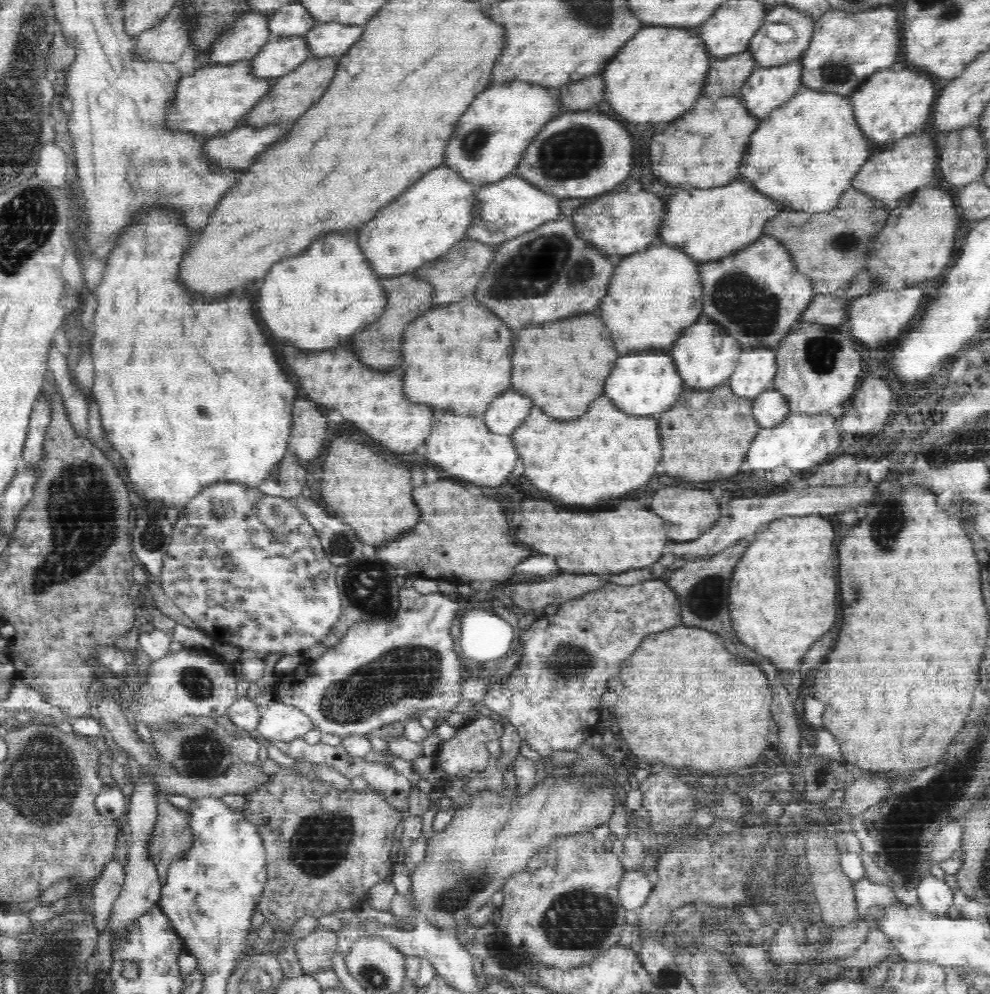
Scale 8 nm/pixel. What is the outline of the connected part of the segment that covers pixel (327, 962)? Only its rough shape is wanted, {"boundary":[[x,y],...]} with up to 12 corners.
{"boundary":[[318,928],[294,949],[303,974],[332,970],[338,937]]}

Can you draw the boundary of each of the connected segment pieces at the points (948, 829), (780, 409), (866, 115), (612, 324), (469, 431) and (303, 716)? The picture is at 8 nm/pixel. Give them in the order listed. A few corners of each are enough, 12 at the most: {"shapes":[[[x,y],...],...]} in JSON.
{"shapes":[[[962,816],[943,823],[932,840],[932,863],[961,848]],[[773,388],[752,400],[760,428],[778,426],[788,413],[786,398]],[[881,69],[848,98],[870,144],[920,130],[928,77]],[[654,243],[614,263],[614,351],[670,348],[702,315],[698,264]],[[434,412],[426,458],[448,476],[498,486],[518,460],[483,417]],[[276,699],[256,729],[275,742],[316,728],[308,712]]]}

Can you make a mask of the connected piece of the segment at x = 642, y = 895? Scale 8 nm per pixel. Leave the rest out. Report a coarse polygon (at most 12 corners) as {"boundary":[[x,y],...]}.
{"boundary":[[642,869],[625,872],[622,904],[638,912],[657,885]]}

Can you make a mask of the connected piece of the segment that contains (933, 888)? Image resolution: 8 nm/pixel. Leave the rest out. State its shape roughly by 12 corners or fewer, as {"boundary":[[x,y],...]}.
{"boundary":[[922,874],[917,891],[922,908],[946,915],[954,890],[944,878]]}

